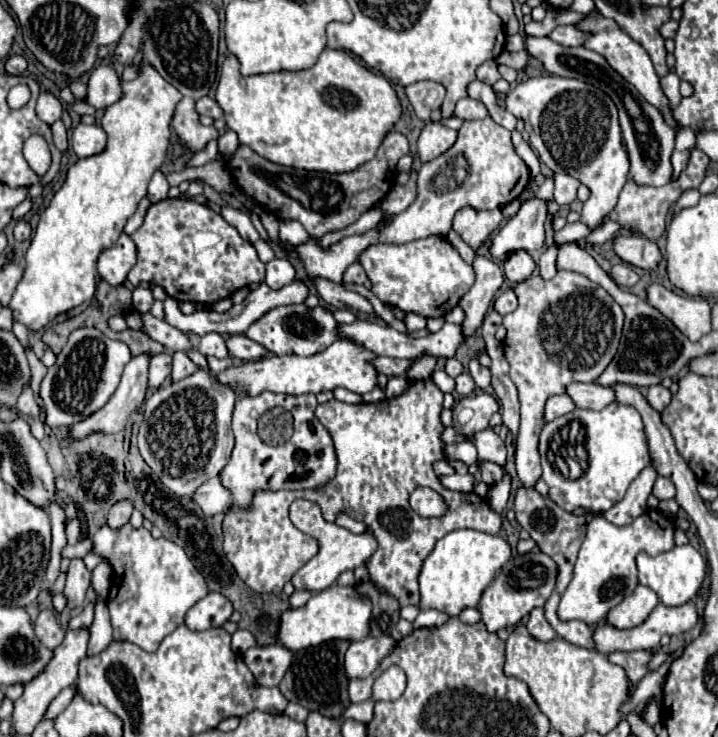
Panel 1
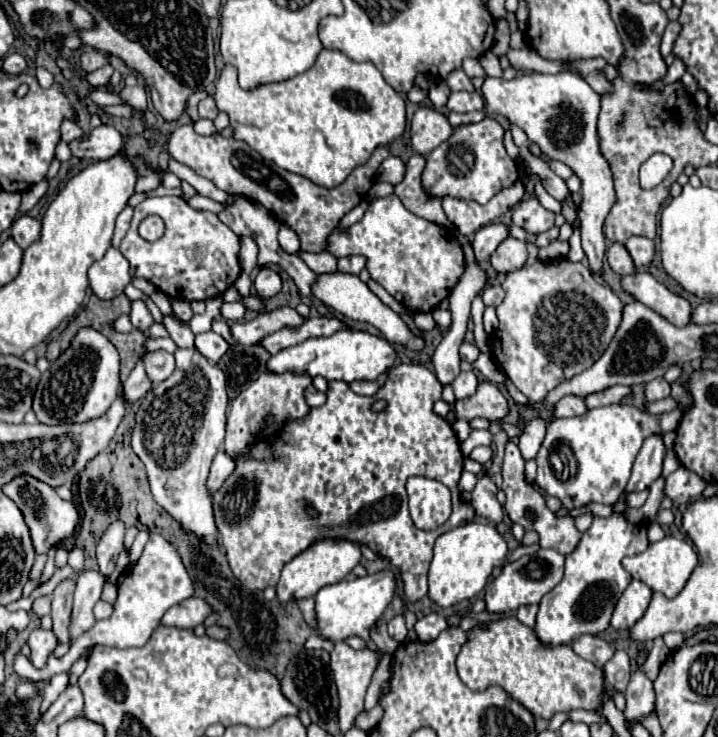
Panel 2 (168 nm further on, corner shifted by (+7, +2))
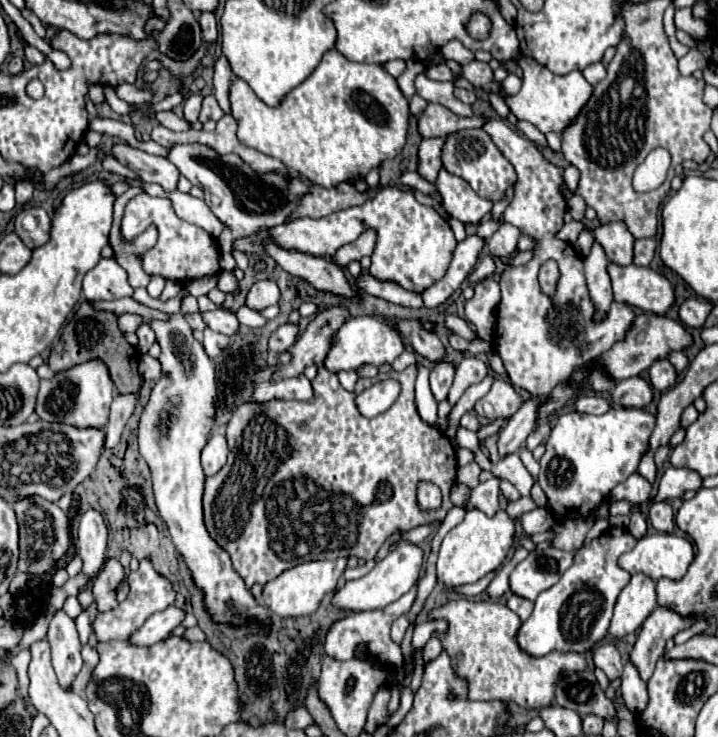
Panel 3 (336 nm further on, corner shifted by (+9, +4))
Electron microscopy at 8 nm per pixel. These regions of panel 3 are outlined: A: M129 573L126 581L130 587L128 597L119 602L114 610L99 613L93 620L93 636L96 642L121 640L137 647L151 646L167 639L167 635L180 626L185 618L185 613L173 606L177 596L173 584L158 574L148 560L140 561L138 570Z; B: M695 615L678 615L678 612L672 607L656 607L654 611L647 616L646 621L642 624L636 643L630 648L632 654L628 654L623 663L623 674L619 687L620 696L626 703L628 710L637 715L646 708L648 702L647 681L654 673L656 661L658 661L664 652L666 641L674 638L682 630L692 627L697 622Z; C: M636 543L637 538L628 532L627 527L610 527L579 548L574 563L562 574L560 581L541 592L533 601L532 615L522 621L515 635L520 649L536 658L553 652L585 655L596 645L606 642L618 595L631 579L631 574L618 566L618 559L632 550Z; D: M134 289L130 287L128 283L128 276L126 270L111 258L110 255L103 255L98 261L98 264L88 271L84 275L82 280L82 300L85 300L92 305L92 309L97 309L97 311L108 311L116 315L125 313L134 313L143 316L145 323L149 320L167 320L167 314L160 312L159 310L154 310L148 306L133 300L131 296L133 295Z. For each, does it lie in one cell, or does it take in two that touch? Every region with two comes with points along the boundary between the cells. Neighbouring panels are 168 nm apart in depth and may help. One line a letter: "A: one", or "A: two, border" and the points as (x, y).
A: two, border (172, 605), (170, 604), (160, 611), (155, 611), (127, 640)
B: two, border (627, 657), (636, 668), (638, 674), (646, 681)
C: one
D: two, border (130, 297), (124, 296), (109, 300), (101, 299), (91, 303)

